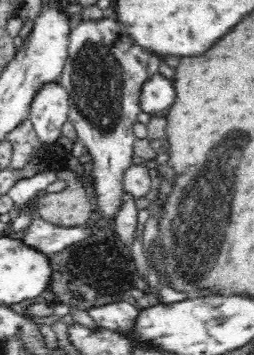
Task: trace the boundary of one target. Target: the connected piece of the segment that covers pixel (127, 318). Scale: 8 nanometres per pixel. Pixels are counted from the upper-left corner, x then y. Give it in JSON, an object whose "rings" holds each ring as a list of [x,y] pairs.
{"rings":[[[106,303],[89,307],[87,311],[96,326],[124,333],[131,330],[140,310],[131,304]]]}

